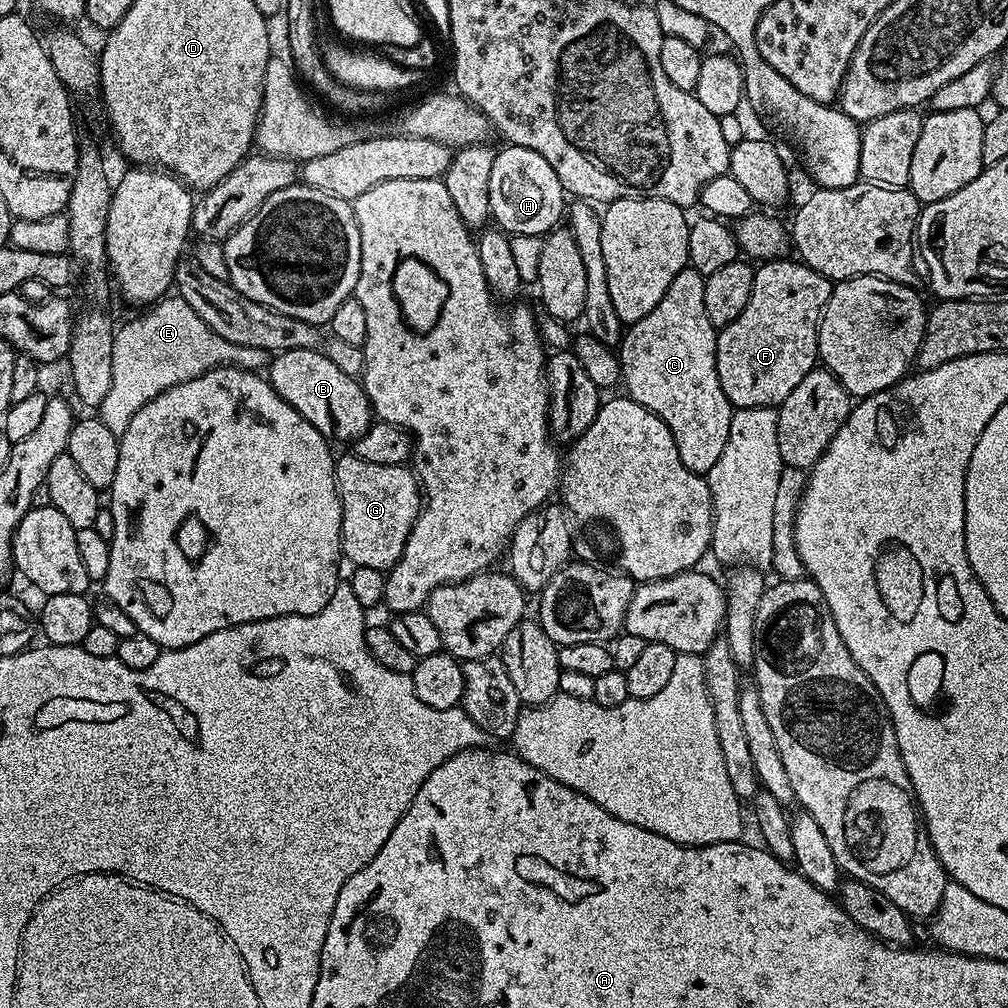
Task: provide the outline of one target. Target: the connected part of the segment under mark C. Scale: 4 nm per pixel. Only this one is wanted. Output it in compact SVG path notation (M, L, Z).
M685 266L670 282L670 290L662 294L662 302L646 314L638 322L627 325L618 345L620 358L620 374L622 388L629 400L646 406L674 434L674 442L678 446L678 458L682 458L682 466L692 472L706 474L722 455L722 450L730 434L730 422L733 414L732 403L720 385L716 369L716 338L718 330L710 322L706 314L706 277L696 272L691 266Z

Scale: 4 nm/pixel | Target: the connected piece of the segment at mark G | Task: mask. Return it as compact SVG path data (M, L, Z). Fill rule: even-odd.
M345 454L345 456L337 455L336 462L336 489L340 495L340 505L342 506L342 530L340 531L340 550L345 561L349 560L349 565L361 568L362 566L374 566L381 570L392 569L402 558L402 550L404 543L408 541L408 536L412 533L414 522L420 516L422 511L422 485L411 467L395 464L394 466L378 466L374 462L362 462L362 458Z

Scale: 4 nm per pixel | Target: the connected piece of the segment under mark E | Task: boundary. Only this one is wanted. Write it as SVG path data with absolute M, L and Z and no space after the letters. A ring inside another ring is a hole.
M165 295L145 312L145 316L116 328L110 390L98 409L99 420L118 437L146 402L158 398L170 386L190 382L190 378L198 378L212 368L231 366L259 373L270 363L270 353L265 349L235 345L216 334L180 295Z

